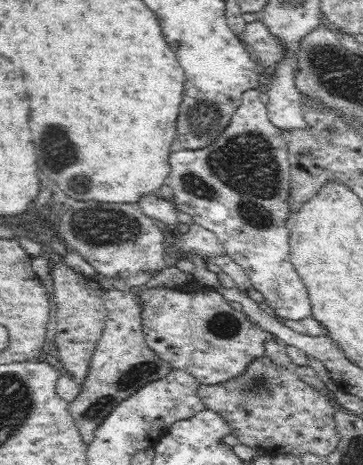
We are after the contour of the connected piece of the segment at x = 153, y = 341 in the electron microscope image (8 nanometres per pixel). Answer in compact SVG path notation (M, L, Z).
M142 285L137 290L144 301L143 330L145 342L174 369L186 371L201 385L218 385L236 379L257 358L265 356L265 344L274 339L246 316L234 309L216 290L168 290Z

